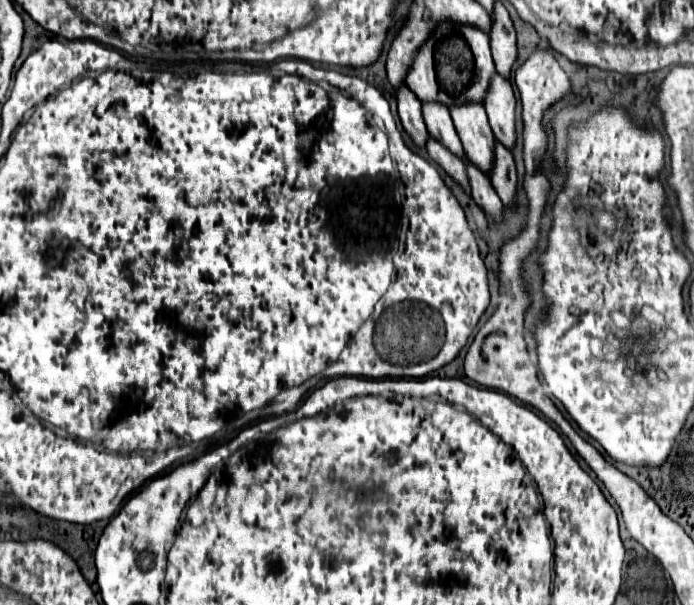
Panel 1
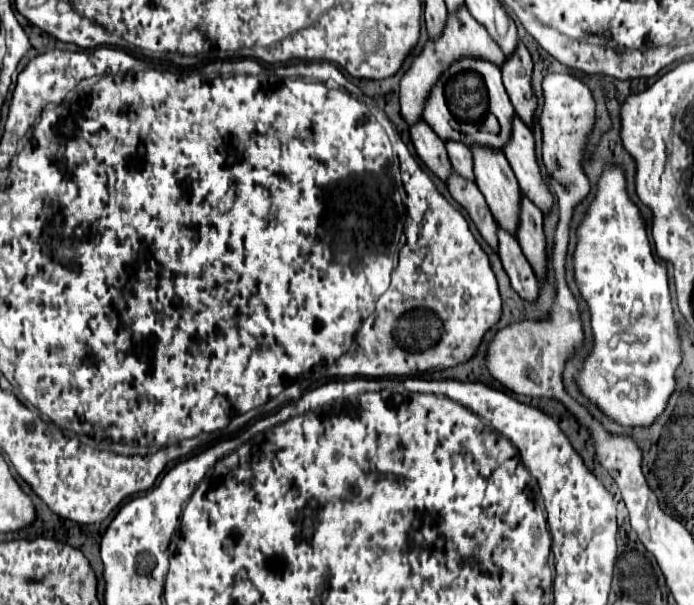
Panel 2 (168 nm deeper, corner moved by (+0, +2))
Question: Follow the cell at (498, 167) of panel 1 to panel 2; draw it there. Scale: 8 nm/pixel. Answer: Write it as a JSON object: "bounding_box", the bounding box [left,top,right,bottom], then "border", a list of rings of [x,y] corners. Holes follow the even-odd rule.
{"bounding_box":[518,196,546,282],"border":[[[522,196],[522,212],[520,212],[520,228],[518,228],[518,244],[526,260],[530,262],[536,278],[540,282],[546,280],[546,236],[544,236],[544,214]]]}

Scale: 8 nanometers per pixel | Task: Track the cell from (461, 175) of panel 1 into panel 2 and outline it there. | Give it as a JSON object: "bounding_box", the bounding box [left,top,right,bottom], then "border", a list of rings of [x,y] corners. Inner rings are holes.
{"bounding_box":[448,172,498,254],"border":[[[456,172],[448,180],[448,190],[452,198],[468,212],[472,222],[476,224],[480,236],[490,244],[490,248],[498,254],[498,236],[496,236],[496,222],[490,214],[490,208],[478,190],[478,186],[470,180],[464,180]]]}

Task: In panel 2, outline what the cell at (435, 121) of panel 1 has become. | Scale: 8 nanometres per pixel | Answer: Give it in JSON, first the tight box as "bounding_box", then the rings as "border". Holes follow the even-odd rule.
{"bounding_box":[446,142,474,182],"border":[[[446,142],[446,150],[450,156],[450,162],[454,166],[454,170],[462,176],[474,182],[474,158],[472,152],[466,150],[466,146],[462,146],[462,142]]]}

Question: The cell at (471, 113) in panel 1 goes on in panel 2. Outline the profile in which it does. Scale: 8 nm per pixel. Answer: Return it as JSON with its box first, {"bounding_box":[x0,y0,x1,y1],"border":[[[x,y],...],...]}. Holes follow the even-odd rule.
{"bounding_box":[472,146,520,236],"border":[[[480,146],[472,148],[474,154],[474,174],[476,174],[476,184],[482,190],[486,204],[490,206],[490,212],[496,220],[496,224],[506,230],[508,234],[516,236],[518,232],[518,222],[520,222],[520,186],[516,182],[516,176],[506,160],[506,156],[498,150],[486,150]]]}

